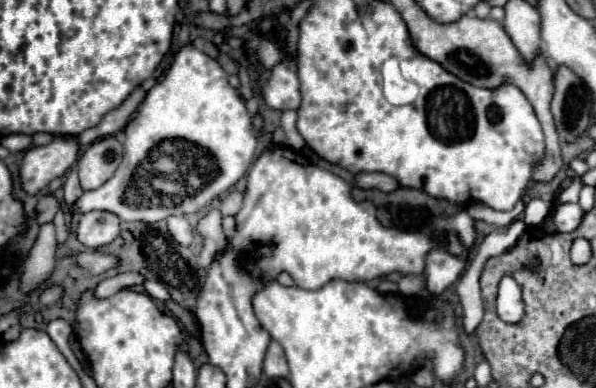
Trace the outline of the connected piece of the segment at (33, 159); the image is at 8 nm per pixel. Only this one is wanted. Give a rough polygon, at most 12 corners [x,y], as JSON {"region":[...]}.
{"region":[[55,135],[21,163],[23,189],[37,193],[75,163],[79,139]]}

